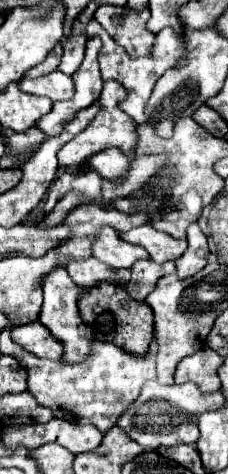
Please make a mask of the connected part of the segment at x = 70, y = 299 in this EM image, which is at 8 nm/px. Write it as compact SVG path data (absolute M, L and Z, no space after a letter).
M58 266L50 274L44 276L42 288L44 288L44 304L42 304L38 320L50 330L50 334L54 338L60 338L64 342L64 360L68 360L68 362L82 362L90 354L90 340L94 338L94 334L80 318L78 308L80 288L72 282L72 278L68 276L64 266Z

